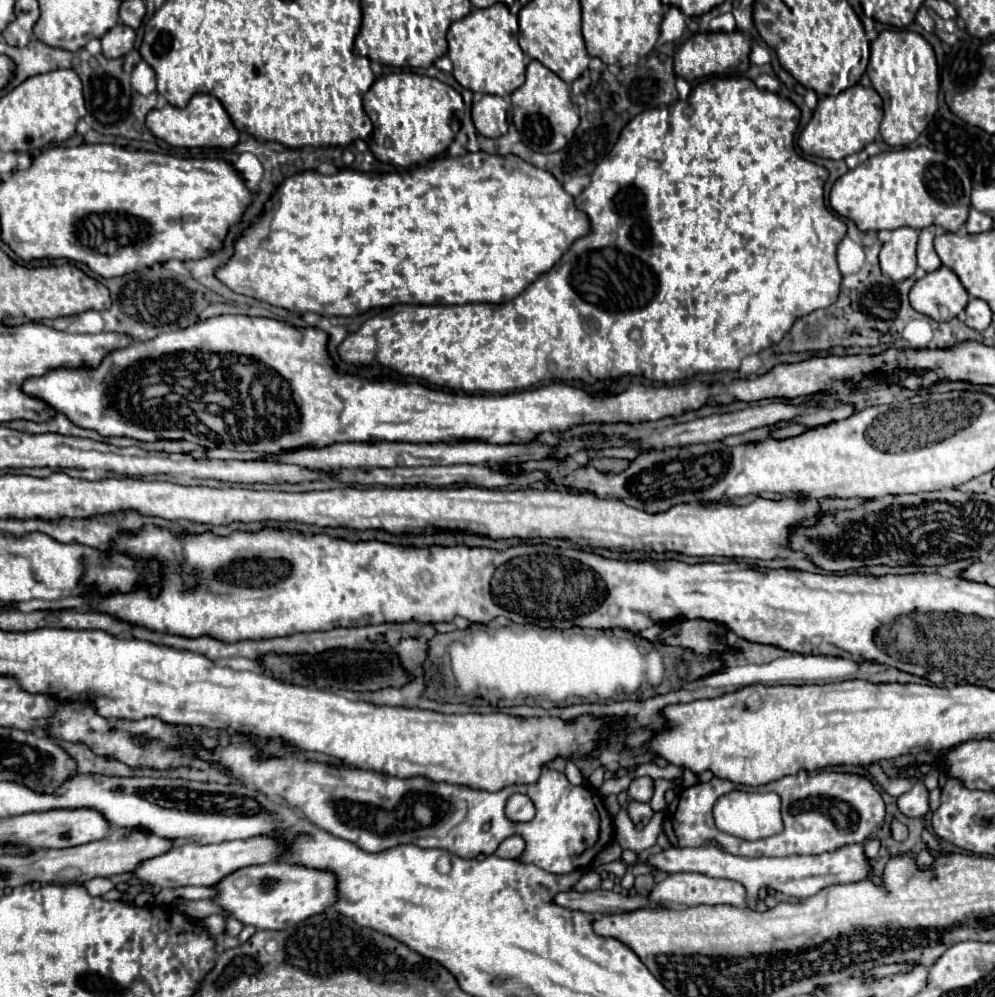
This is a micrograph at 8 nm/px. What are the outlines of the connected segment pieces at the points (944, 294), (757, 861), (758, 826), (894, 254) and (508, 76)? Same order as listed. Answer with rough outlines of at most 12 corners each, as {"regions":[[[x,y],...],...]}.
{"regions":[[[942,265],[914,283],[910,303],[934,321],[964,311],[968,293]],[[862,843],[822,855],[736,857],[716,845],[648,857],[666,873],[734,879],[806,899],[872,879]],[[726,793],[720,831],[748,841],[784,829],[776,793]],[[912,227],[892,231],[880,251],[880,267],[902,281],[918,267]],[[474,9],[446,35],[454,79],[500,97],[524,83],[518,17]]]}

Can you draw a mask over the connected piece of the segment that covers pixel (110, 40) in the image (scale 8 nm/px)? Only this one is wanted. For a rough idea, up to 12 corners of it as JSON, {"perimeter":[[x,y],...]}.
{"perimeter":[[120,23],[102,37],[108,59],[134,49],[134,29]]}

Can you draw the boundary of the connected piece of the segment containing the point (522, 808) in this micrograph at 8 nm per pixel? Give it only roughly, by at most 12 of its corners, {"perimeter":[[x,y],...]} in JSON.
{"perimeter":[[514,793],[506,801],[512,823],[528,823],[536,807],[528,795]]}

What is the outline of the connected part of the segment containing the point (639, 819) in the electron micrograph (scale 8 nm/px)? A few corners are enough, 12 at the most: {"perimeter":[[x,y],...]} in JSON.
{"perimeter":[[628,801],[628,817],[648,823],[654,811],[648,803]]}

